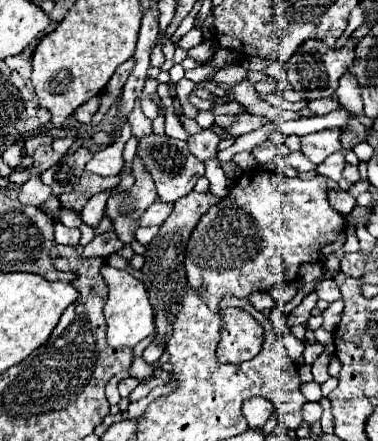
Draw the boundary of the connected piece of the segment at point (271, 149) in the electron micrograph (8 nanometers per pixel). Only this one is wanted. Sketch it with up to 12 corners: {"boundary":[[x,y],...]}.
{"boundary":[[273,141],[257,145],[251,153],[261,167],[275,159]]}

